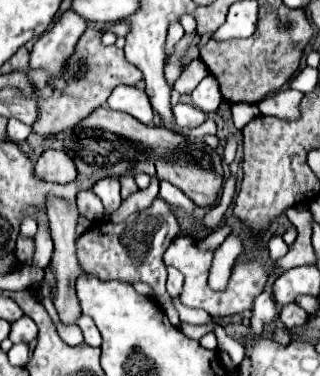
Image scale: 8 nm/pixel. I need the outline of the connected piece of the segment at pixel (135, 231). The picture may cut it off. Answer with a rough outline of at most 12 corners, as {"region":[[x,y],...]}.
{"region":[[162,198],[100,220],[78,262],[100,280],[146,282],[174,326],[162,254],[180,224]]}

